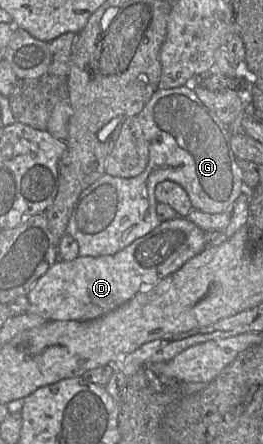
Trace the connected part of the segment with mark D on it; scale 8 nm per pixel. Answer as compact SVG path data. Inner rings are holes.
M178 216L162 221L153 231L136 239L116 254L98 257L79 256L71 261L59 259L36 281L27 294L27 312L41 316L46 322L65 320L82 322L100 318L128 302L138 292L173 274L205 247L222 238L226 238L225 235L209 234L197 227L187 217Z

